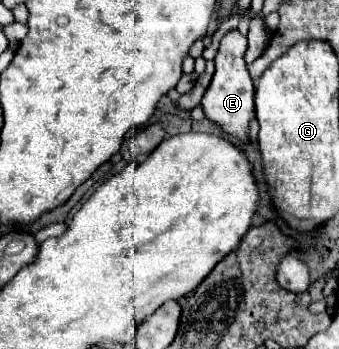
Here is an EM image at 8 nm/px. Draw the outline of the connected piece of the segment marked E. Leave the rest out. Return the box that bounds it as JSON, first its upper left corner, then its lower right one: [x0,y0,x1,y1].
[202,29,254,139]

